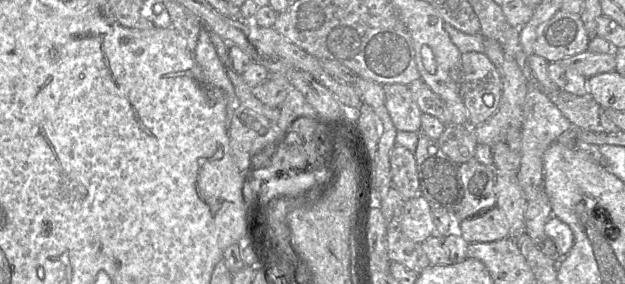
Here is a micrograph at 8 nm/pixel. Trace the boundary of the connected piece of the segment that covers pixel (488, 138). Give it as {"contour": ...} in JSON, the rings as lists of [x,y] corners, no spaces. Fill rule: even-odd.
{"contour":[[[484,38],[484,53],[496,67],[502,82],[502,92],[496,113],[484,123],[474,127],[478,144],[486,144],[491,148],[505,139],[506,133],[512,126],[522,128],[524,102],[528,91],[529,81],[515,60],[506,54],[501,45],[494,39]]]}

